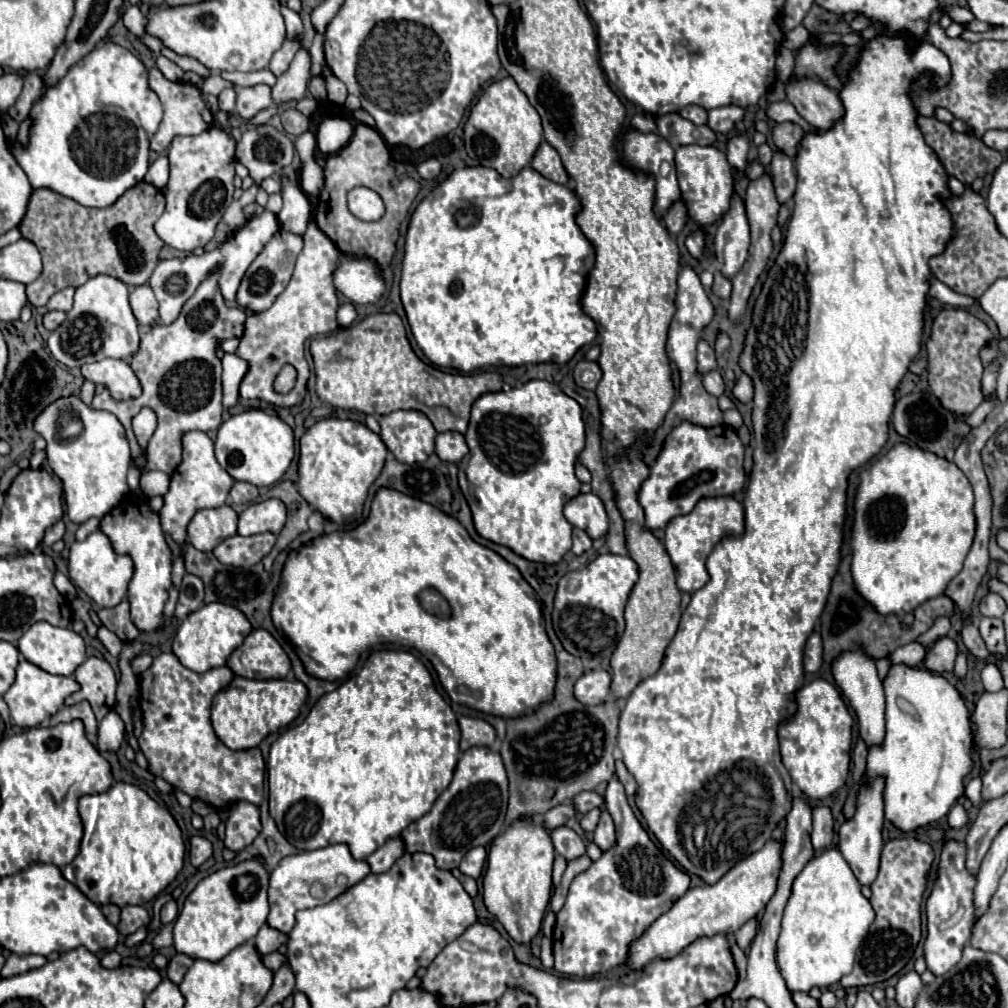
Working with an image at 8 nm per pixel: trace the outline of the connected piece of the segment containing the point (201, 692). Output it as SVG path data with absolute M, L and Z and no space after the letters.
M160 654L154 664L140 676L140 708L144 732L138 738L140 750L150 762L150 772L216 808L228 808L238 800L252 804L262 802L264 758L260 748L230 750L212 730L210 706L214 696L234 678L226 666L208 672L194 672L180 664L174 654Z

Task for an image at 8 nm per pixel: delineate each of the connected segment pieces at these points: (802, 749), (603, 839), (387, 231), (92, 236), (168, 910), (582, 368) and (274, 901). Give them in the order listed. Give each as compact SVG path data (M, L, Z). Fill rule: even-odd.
M818 678L804 684L794 694L796 712L780 722L778 740L780 754L792 782L814 800L822 800L846 784L852 748L852 716L834 688L834 684Z
M602 810L602 814L600 814L600 822L594 832L594 842L602 850L608 850L614 844L614 822L612 822L612 816L608 814L608 810Z
M356 124L350 142L338 154L328 156L326 160L324 186L318 194L318 204L314 212L314 222L318 224L318 228L336 244L336 248L342 254L354 258L370 258L380 270L386 270L390 266L398 240L398 226L408 212L400 210L394 188L390 186L392 176L394 176L394 166L390 166L390 152L386 148L384 138L374 128L366 124ZM356 186L366 186L376 194L380 194L380 198L384 200L386 212L378 222L364 222L348 210L346 194Z
M148 182L126 190L108 208L80 206L50 188L34 190L18 228L26 240L38 246L44 270L38 280L26 286L28 302L36 308L46 306L54 292L66 286L78 288L96 274L110 274L128 286L146 284L158 264L158 252L164 246L154 232L154 222L164 212L164 206L164 194Z
M174 900L166 902L166 904L162 906L162 910L160 910L160 920L162 920L162 924L172 922L176 916L178 916L178 906L176 906L176 902L174 902Z
M580 360L574 368L574 382L580 388L586 390L596 390L598 382L602 378L602 370L598 366L598 362L590 362L590 360Z
M334 844L320 850L286 856L278 864L278 868L274 868L270 874L270 888L268 888L270 914L266 922L288 934L296 924L298 910L314 908L334 900L338 894L342 894L344 890L348 890L368 874L370 874L370 866L366 864L366 860L352 858L348 844ZM338 876L344 878L344 884L336 882Z

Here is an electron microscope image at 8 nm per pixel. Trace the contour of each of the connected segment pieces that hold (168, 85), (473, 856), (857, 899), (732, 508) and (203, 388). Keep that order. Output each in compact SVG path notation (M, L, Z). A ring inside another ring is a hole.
M150 68L150 88L158 94L162 108L164 108L164 118L160 122L158 132L150 138L150 148L156 152L164 152L174 136L186 136L186 134L200 134L206 128L210 128L214 124L214 116L208 110L208 106L204 104L200 90L190 84L190 82L170 82L162 76L162 72L158 68Z
M476 846L476 850L468 850L468 854L464 854L464 858L460 862L460 870L466 876L478 878L482 874L484 862L486 862L486 848L484 846Z
M828 848L820 856L814 856L804 870L796 876L792 884L792 894L786 902L784 908L784 918L782 918L782 930L778 938L778 952L776 952L776 962L782 978L786 980L788 990L804 990L808 992L810 988L828 988L844 974L852 972L854 956L856 950L860 948L860 942L868 934L870 924L874 922L874 910L870 902L862 896L860 884L856 876L852 874L848 862L840 854L838 848Z
M716 496L716 498L702 498L692 512L684 516L676 516L668 522L664 534L664 548L674 564L676 570L676 584L682 592L694 592L708 582L706 572L706 558L714 550L714 546L726 534L742 534L744 530L744 508L734 496Z
M220 266L208 274L208 278L196 288L194 296L184 304L180 316L170 326L154 324L140 340L140 348L130 358L130 366L140 380L142 394L140 398L130 398L128 402L116 402L108 390L98 390L92 408L112 412L122 426L126 428L126 436L132 450L132 460L144 456L146 464L142 472L160 470L168 476L180 464L180 436L186 430L216 430L222 422L222 386L220 374L222 366L216 358L216 338L238 338L242 334L242 326L246 314L242 308L228 308L220 288L218 288ZM150 406L158 416L158 428L150 438L146 448L140 448L130 420L142 408Z

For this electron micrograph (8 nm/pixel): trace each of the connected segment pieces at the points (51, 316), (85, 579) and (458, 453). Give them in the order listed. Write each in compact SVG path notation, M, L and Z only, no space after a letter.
M46 312L44 314L44 328L46 330L56 330L66 318L66 312Z
M98 530L98 532L92 532L84 542L76 540L70 546L68 570L70 570L72 584L82 588L100 608L114 608L114 606L118 606L126 598L128 582L132 578L134 566L132 566L130 556L118 556L112 550L110 540Z
M442 432L436 436L436 454L444 462L460 462L468 454L468 446L460 432Z

